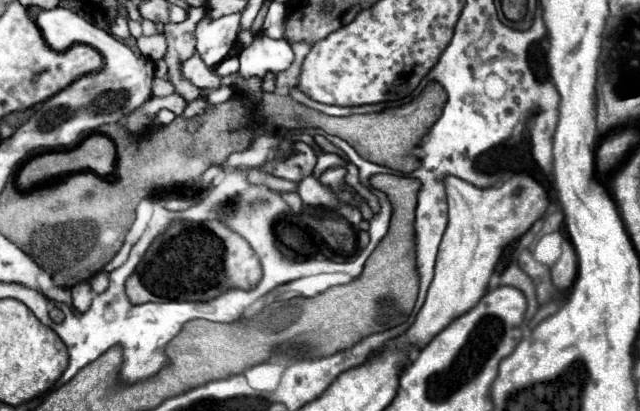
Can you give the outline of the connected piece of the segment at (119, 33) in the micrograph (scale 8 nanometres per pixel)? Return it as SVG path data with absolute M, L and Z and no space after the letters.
M117 16L117 20L111 24L111 34L119 40L127 40L129 38L129 28L127 28L127 20L123 16Z

